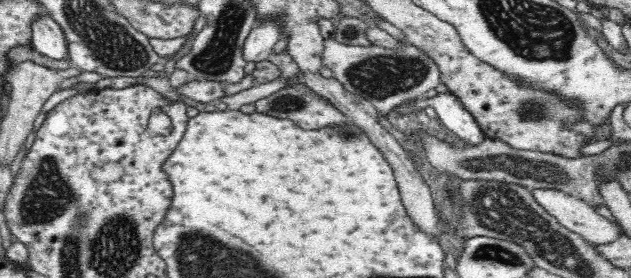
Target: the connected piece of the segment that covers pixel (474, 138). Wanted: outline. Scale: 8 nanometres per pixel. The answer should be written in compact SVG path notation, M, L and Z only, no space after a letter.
M448 90L446 93L437 94L435 97L419 98L410 107L395 108L393 112L404 115L404 113L417 109L424 111L427 106L434 108L443 125L450 131L454 131L458 138L464 140L466 145L480 145L482 141L485 141L486 136L480 128L480 124L476 122L472 113L466 110L460 98Z

